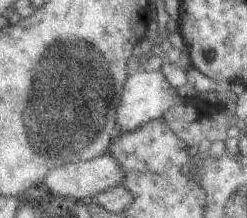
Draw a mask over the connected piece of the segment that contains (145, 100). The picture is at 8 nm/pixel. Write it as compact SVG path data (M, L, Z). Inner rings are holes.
M146 70L137 71L128 79L119 105L119 128L121 129L121 134L138 130L156 118L164 118L183 99L182 95L178 93L178 88L168 81L168 77L161 70L152 70L151 72Z

